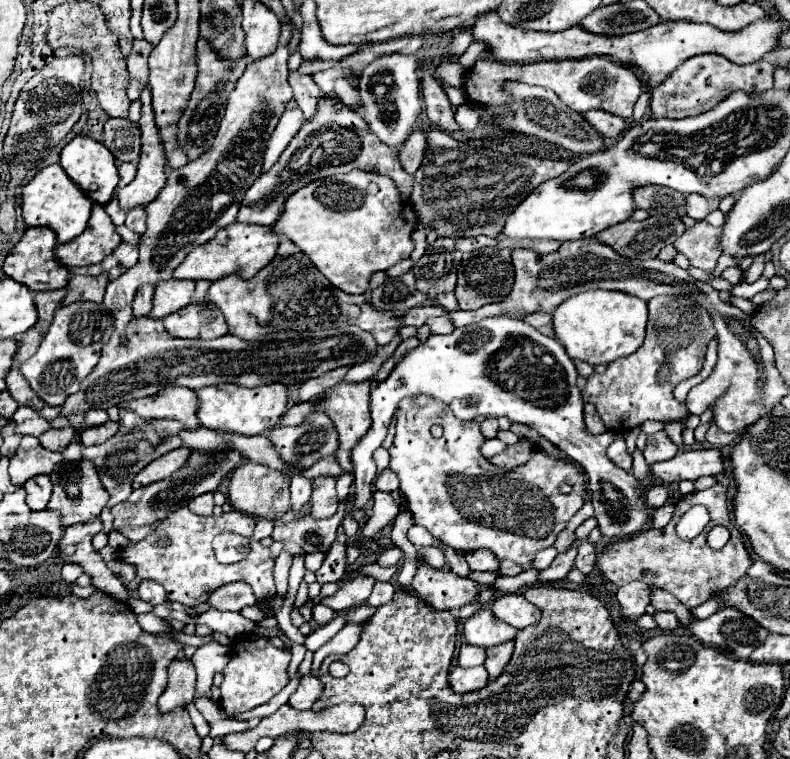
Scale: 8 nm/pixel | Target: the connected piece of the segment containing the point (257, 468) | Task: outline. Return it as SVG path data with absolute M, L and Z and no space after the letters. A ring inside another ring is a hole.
M244 461L244 465L240 465L236 473L232 473L232 479L228 485L228 501L236 511L242 511L254 517L264 517L264 519L272 519L272 517L276 519L292 509L288 487L290 483L286 479L286 473Z

